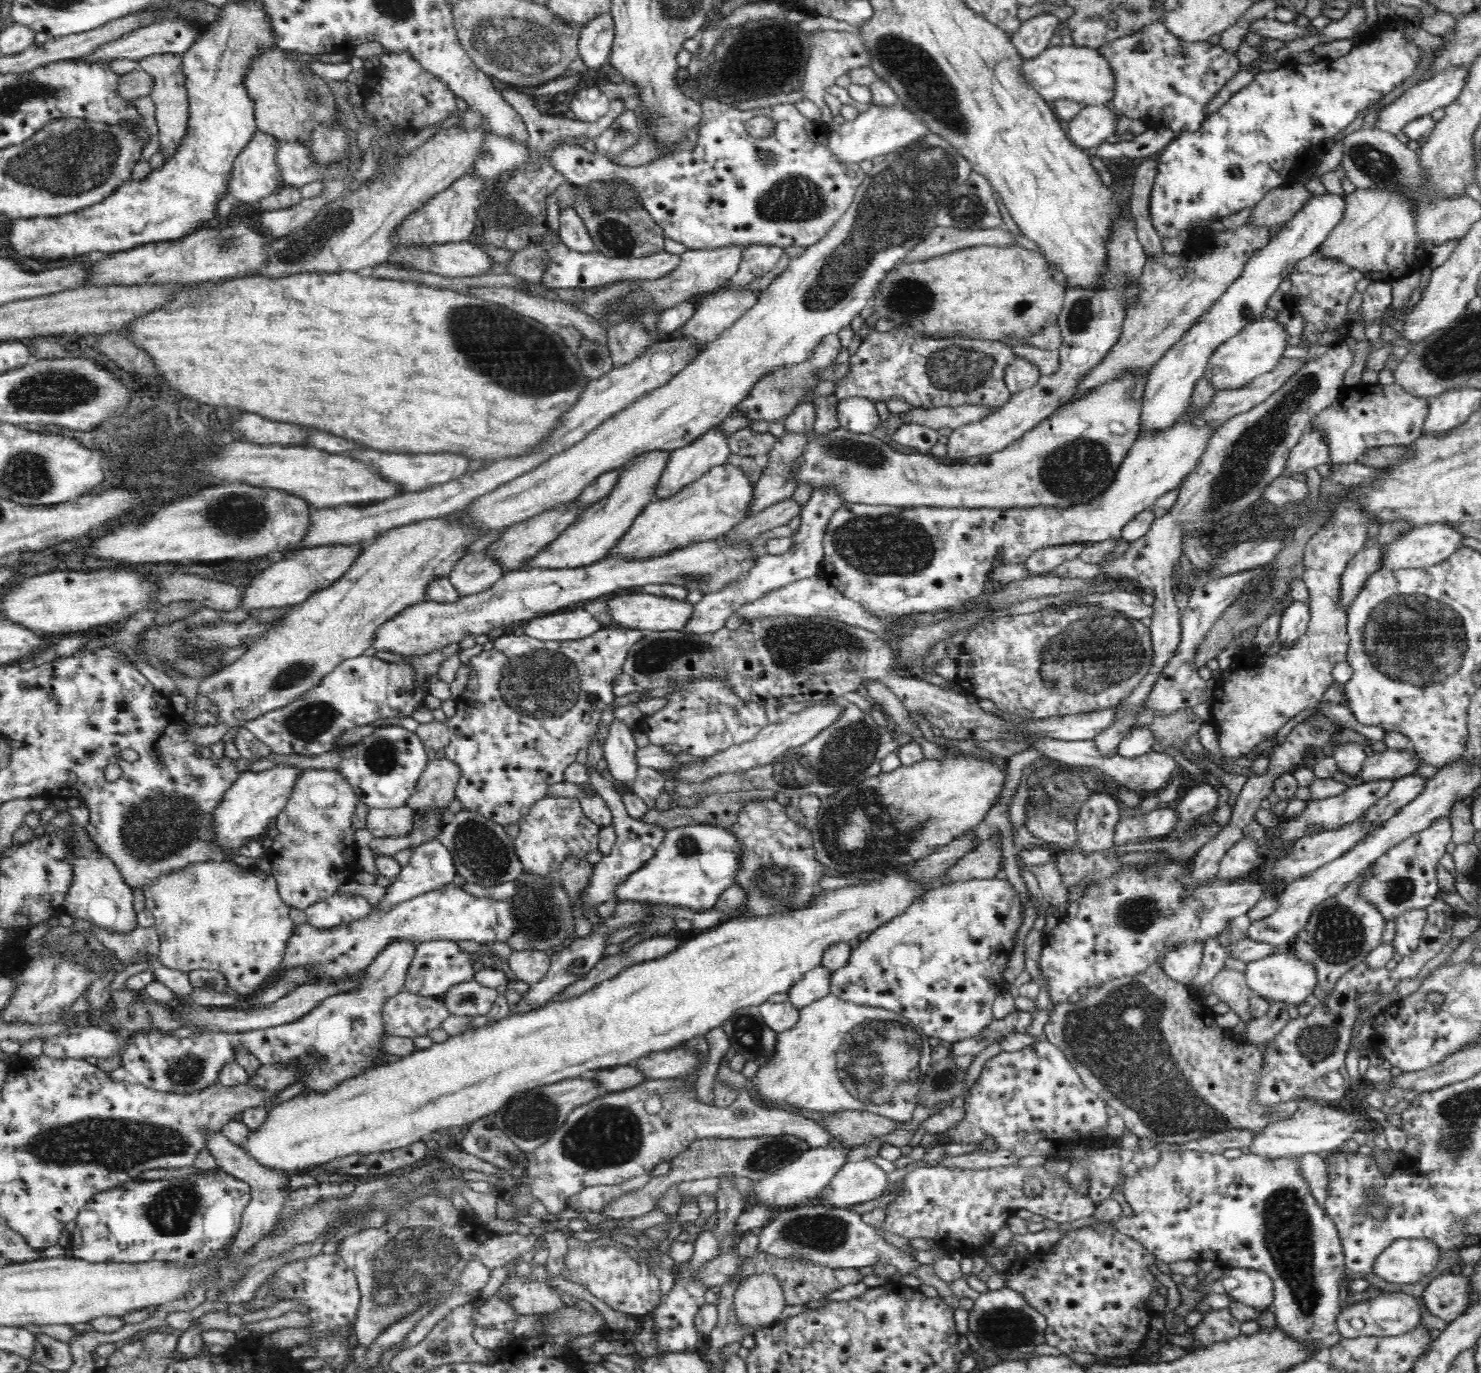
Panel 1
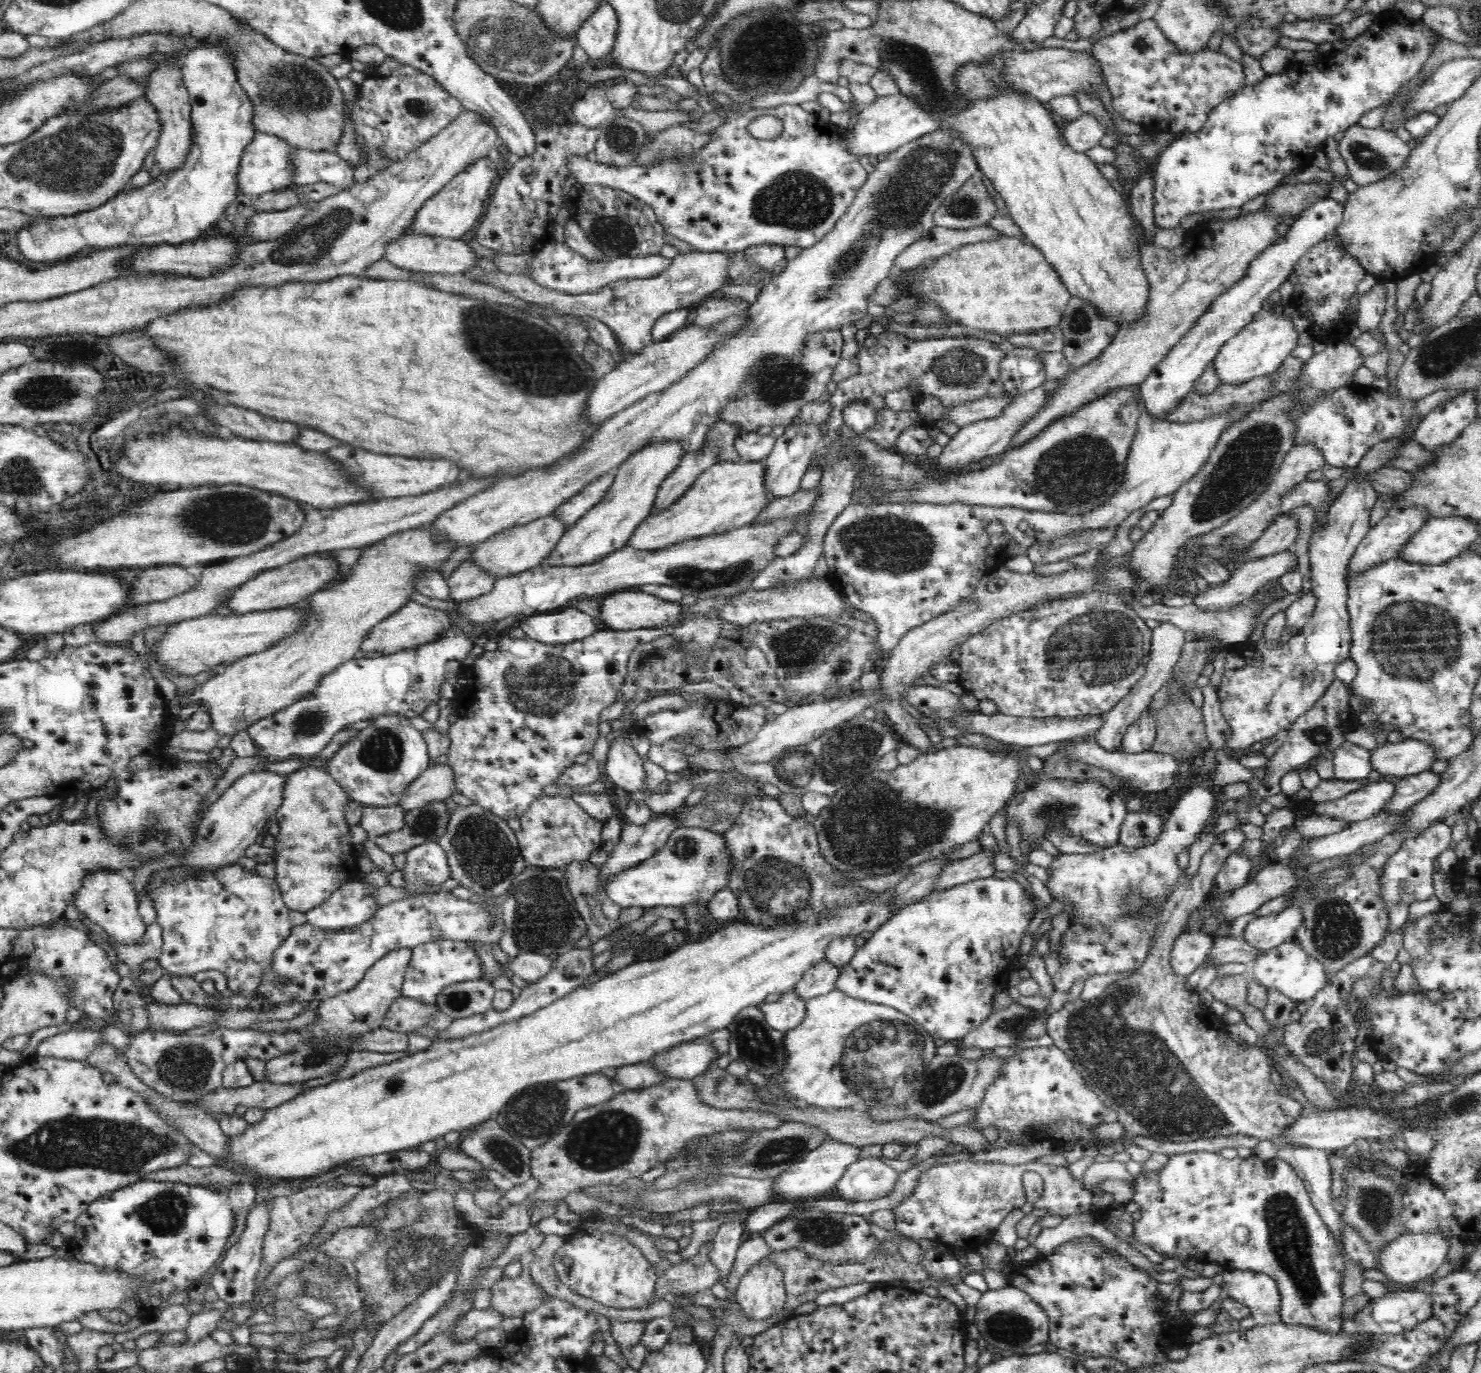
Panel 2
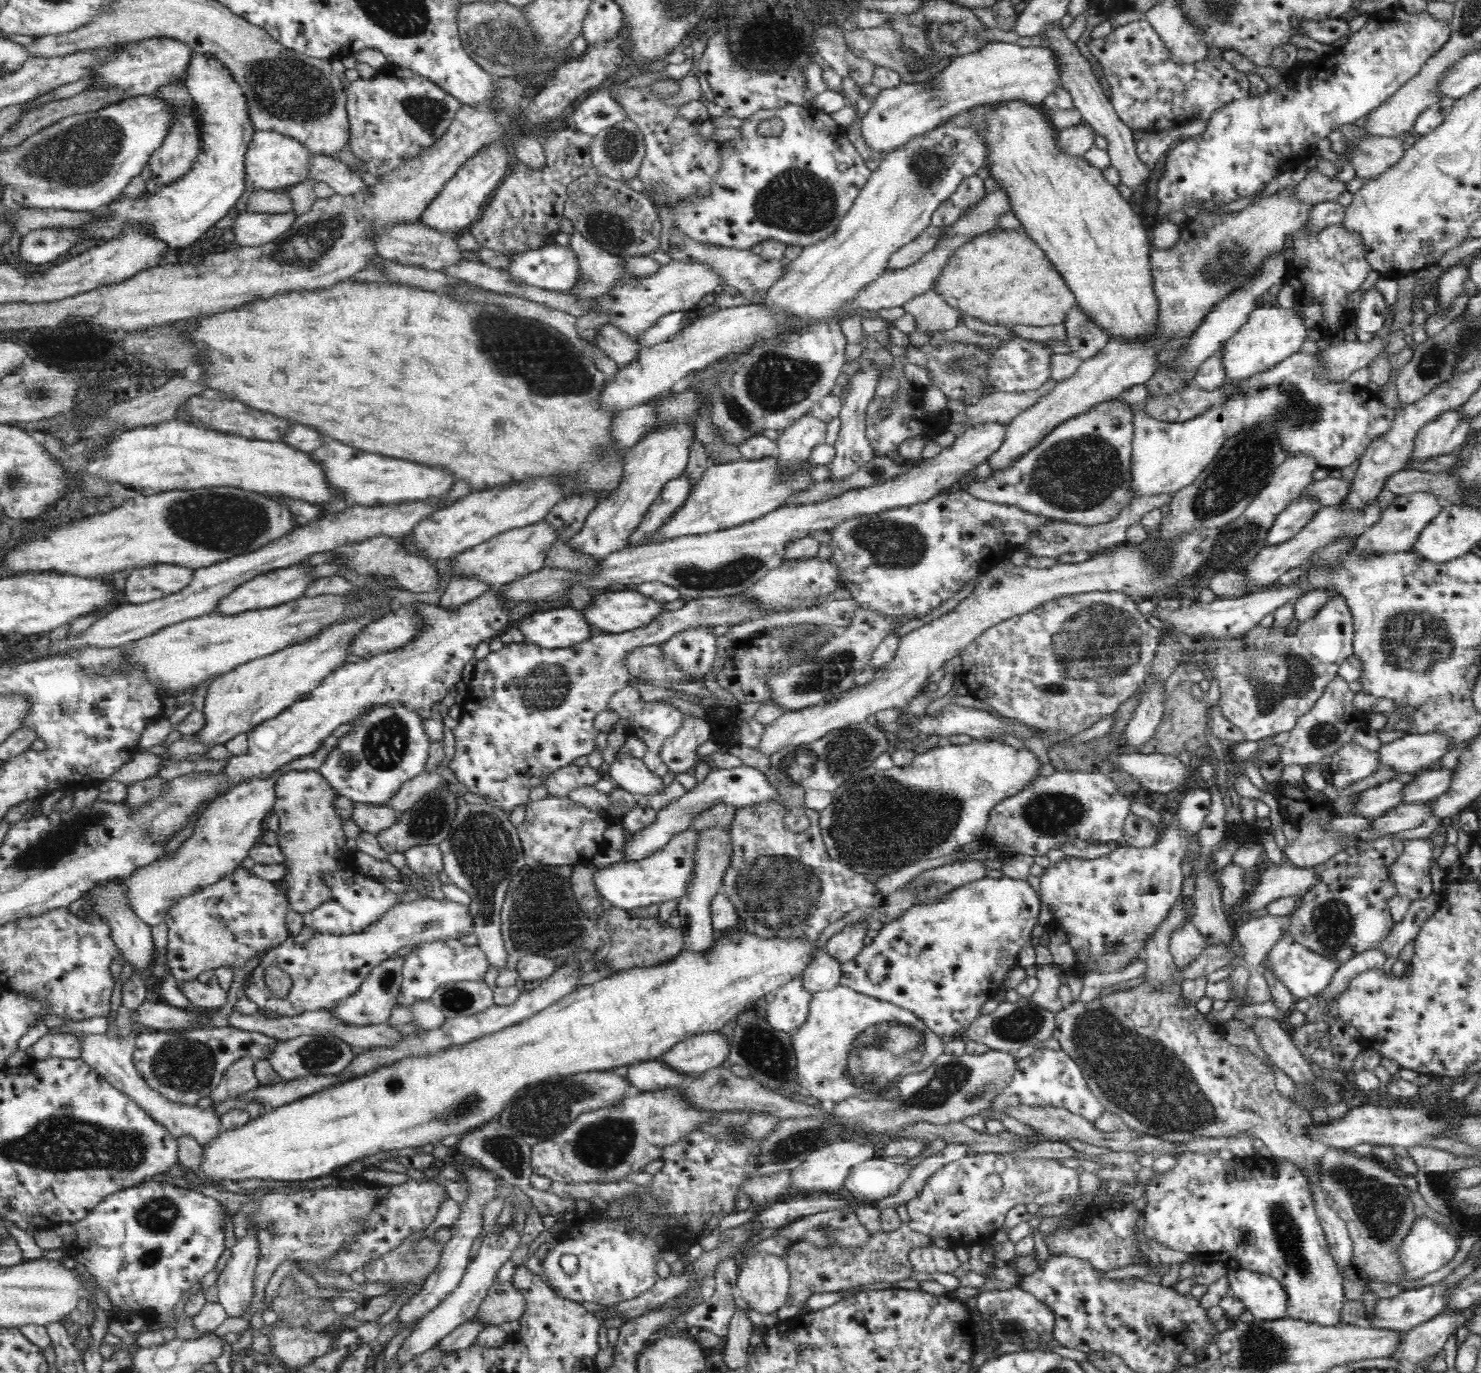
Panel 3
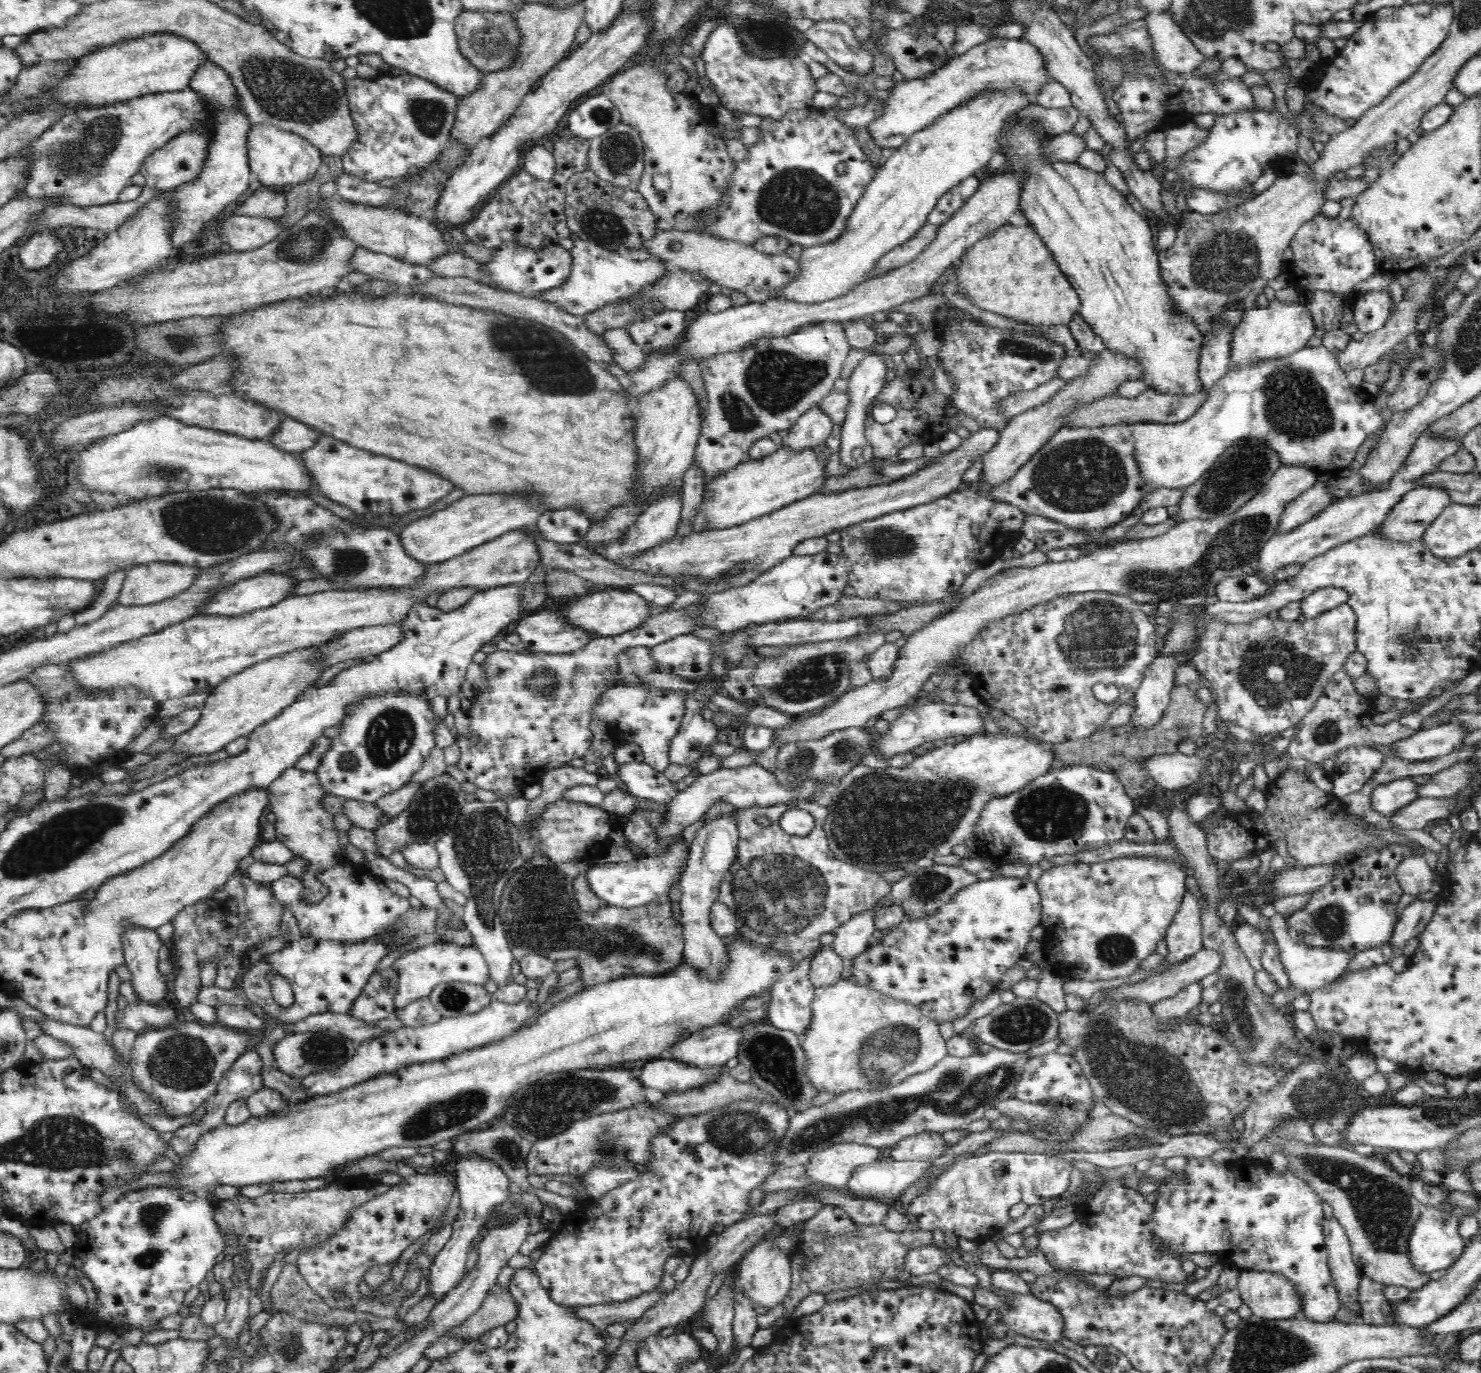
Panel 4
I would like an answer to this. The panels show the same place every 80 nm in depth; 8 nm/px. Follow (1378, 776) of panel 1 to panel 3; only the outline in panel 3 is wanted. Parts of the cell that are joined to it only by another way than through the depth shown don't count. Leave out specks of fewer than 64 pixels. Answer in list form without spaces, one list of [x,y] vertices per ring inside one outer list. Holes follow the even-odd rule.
[[[1442,731],[1407,733],[1378,749],[1380,764],[1415,774],[1422,767],[1438,763],[1450,751],[1453,738]]]

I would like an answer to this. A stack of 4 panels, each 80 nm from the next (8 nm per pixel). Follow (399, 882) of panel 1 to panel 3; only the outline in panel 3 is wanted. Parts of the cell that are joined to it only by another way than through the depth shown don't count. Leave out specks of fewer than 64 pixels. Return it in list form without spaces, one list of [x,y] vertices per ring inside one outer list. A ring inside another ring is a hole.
[[[437,844],[411,846],[404,853],[409,868],[424,878],[432,880],[443,870],[441,850]]]

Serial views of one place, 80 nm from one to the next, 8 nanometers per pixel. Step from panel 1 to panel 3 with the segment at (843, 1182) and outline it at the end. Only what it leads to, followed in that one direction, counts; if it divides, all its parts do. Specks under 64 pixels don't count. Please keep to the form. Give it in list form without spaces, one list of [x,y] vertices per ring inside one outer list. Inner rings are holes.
[[[883,1157],[872,1158],[854,1166],[844,1186],[858,1202],[875,1203],[898,1194],[914,1168],[910,1164],[890,1163]]]

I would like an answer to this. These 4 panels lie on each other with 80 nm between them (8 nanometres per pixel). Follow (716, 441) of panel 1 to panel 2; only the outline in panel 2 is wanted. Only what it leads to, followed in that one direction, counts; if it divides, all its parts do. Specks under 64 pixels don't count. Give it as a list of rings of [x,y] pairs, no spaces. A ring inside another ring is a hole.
[[[706,444],[702,455],[692,455],[687,452],[680,469],[674,472],[660,488],[650,512],[651,516],[658,516],[664,510],[672,508],[672,504],[689,492],[698,476],[716,462],[719,462],[716,449],[709,448]]]

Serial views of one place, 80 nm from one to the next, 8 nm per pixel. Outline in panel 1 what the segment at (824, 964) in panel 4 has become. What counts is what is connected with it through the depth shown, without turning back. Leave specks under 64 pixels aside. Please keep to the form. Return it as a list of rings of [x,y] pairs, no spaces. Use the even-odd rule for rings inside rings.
[[[818,966],[794,983],[789,990],[789,999],[801,1010],[803,1006],[830,994],[834,971],[826,966]]]

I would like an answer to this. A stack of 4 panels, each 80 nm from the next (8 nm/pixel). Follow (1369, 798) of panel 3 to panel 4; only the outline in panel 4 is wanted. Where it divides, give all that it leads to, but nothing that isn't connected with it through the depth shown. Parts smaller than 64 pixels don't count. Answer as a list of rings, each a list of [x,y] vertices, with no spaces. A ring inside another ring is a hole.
[[[1410,777],[1397,778],[1388,784],[1378,785],[1371,794],[1371,806],[1381,815],[1390,817],[1420,798],[1418,786]]]

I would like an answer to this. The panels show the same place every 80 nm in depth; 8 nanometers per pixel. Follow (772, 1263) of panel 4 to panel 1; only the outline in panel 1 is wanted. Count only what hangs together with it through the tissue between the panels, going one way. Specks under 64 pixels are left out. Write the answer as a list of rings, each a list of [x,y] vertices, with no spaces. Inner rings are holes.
[[[771,1272],[752,1273],[742,1280],[733,1304],[738,1324],[750,1330],[776,1323],[787,1305],[784,1289]]]

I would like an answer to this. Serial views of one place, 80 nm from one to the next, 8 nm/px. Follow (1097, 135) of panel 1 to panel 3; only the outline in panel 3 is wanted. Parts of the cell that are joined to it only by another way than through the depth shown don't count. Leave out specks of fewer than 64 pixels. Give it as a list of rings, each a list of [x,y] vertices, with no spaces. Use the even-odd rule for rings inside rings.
[[[1080,122],[1078,126],[1057,132],[1056,135],[1055,145],[1058,152],[1072,157],[1083,157],[1084,153],[1094,145],[1094,136],[1096,136],[1086,122]]]

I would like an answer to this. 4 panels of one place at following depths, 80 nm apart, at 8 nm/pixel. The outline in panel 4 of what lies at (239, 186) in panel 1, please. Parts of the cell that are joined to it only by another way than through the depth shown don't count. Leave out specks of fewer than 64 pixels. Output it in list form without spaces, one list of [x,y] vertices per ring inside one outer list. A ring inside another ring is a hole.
[[[251,123],[245,138],[248,161],[252,172],[263,188],[270,186],[291,187],[308,182],[318,174],[323,157],[322,151],[312,141],[290,129],[283,129],[274,123]]]

